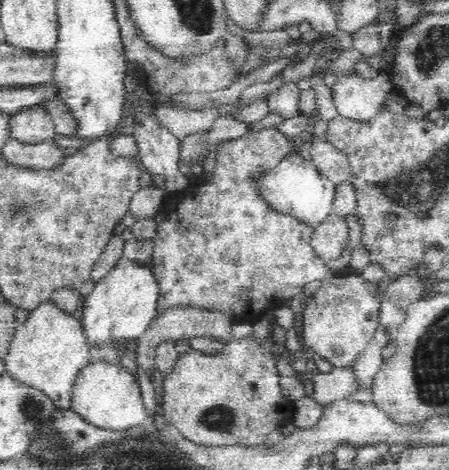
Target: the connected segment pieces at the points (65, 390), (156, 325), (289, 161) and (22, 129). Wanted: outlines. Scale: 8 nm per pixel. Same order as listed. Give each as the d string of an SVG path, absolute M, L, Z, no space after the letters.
M48 298L29 311L25 322L17 323L5 360L12 375L47 392L64 410L70 408L76 373L90 360L90 341L78 317L64 311Z
M168 305L164 307L157 315L152 319L152 322L148 325L144 334L141 334L137 342L137 358L146 373L152 376L150 370L154 368L154 355L153 350L161 340L170 339L172 341L178 339L192 338L192 336L200 335L212 335L212 337L218 337L225 341L230 340L229 328L234 322L232 315L228 311L223 309L209 309L200 306L188 306L188 305Z
M290 149L280 157L275 165L260 168L248 176L248 183L263 203L268 204L276 212L284 213L307 221L313 228L330 212L335 184L328 180L312 162L305 160L294 149Z
M44 105L17 110L12 116L12 134L26 143L52 138L56 134L54 117Z

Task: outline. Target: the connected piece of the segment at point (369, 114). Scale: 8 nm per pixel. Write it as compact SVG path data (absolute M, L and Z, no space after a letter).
M349 73L331 89L338 114L356 120L370 120L384 106L394 85L388 73L380 73L376 78Z

